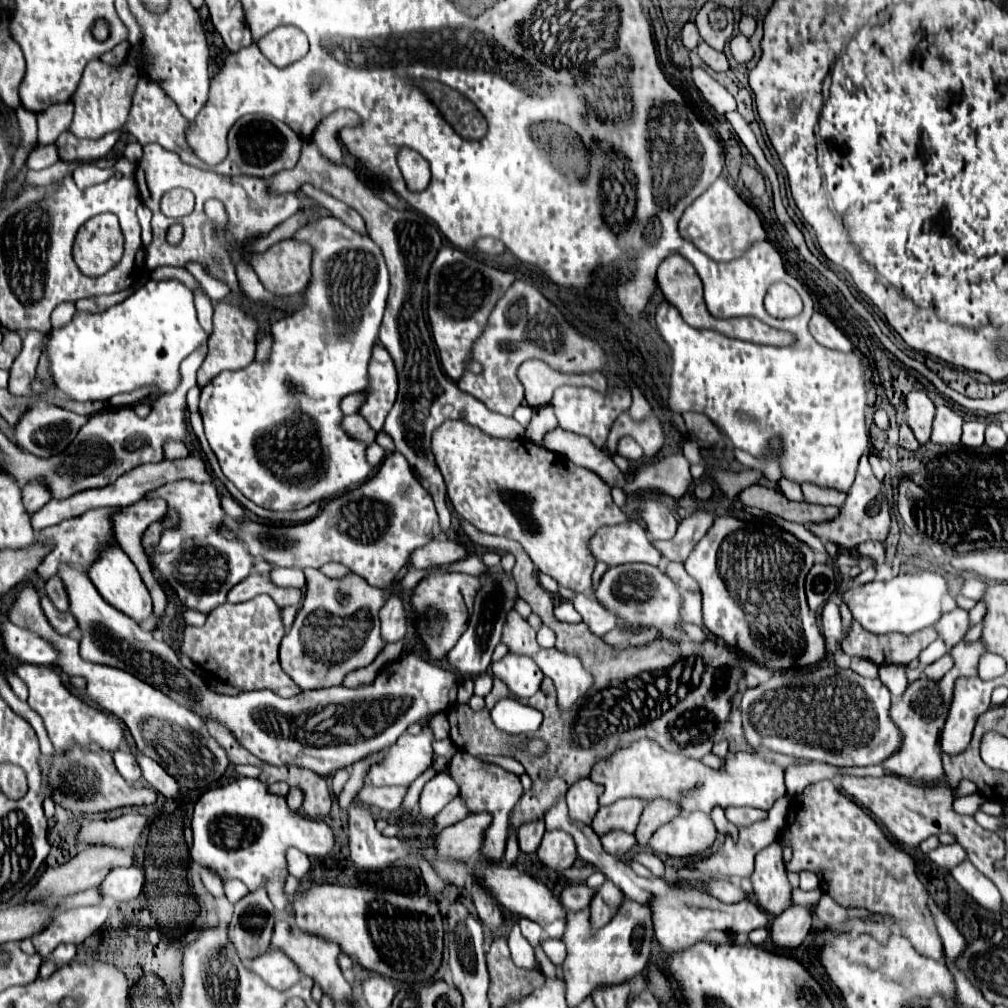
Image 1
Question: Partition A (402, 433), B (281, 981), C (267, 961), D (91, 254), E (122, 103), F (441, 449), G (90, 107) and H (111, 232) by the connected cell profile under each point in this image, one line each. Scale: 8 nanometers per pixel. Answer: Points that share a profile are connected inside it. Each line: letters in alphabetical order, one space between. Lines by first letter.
A
B C
D H
E G
F

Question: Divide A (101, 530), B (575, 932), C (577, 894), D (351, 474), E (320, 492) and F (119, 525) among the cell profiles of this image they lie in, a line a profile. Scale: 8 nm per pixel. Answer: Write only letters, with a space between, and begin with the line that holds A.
A
B
C
D E
F

